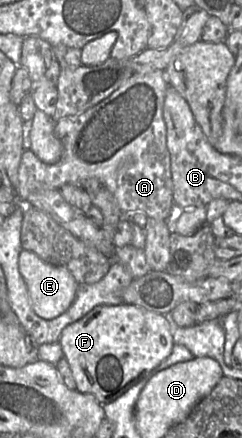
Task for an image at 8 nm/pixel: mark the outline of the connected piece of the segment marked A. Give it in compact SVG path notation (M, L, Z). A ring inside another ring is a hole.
M153 69L134 73L110 96L97 105L77 115L64 117L55 122L54 133L61 141L63 154L55 164L42 162L29 148L22 153L18 171L18 199L26 202L32 192L60 189L65 184L82 185L87 179L96 178L115 197L121 211L144 211L148 217L166 220L174 206L171 158L167 148L166 124L163 106L169 87L165 70Z

